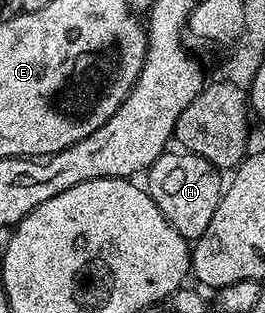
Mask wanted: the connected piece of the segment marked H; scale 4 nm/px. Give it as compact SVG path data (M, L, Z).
M164 153L145 172L145 190L151 200L161 209L161 213L171 222L173 229L181 233L183 238L194 241L209 229L209 221L213 221L213 213L217 213L217 205L225 190L225 179L222 179L220 168L213 166L205 157L197 157L190 153L171 155Z

